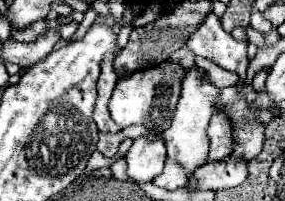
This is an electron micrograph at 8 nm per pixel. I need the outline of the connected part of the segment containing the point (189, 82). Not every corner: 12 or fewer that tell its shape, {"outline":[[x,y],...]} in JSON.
{"outline":[[185,69],[167,155],[189,171],[207,159],[205,129],[223,89]]}

